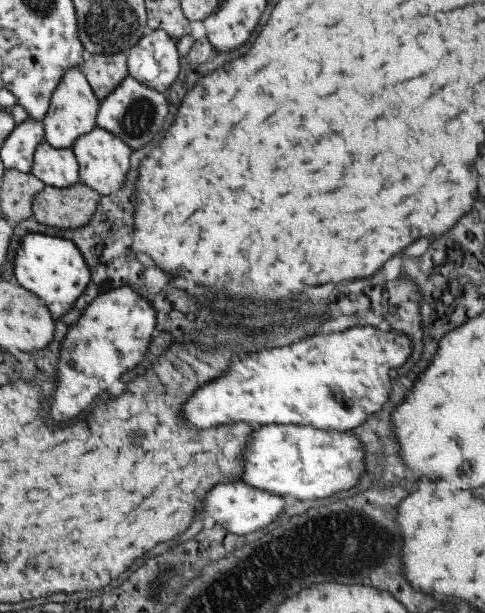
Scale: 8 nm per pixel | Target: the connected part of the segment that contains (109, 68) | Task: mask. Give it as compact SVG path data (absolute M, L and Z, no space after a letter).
M93 53L84 62L82 71L100 101L109 96L109 93L113 92L113 89L117 88L121 80L128 75L127 60L126 53L112 55Z

